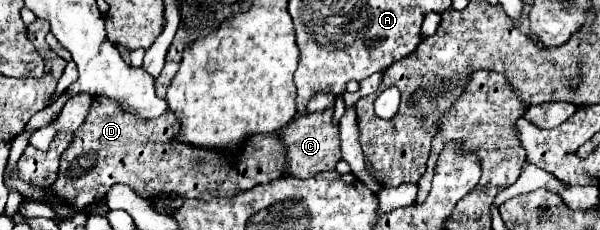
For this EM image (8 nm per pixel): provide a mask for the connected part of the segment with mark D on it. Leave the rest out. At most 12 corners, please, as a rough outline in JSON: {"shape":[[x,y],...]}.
{"shape":[[96,96],[52,194],[76,208],[126,184],[210,200],[284,172],[274,134],[230,156],[174,144]]}

